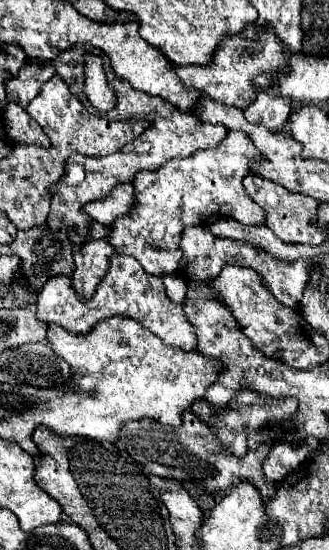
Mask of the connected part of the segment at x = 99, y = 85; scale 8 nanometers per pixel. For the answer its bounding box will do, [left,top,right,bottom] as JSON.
[84,53,118,111]

